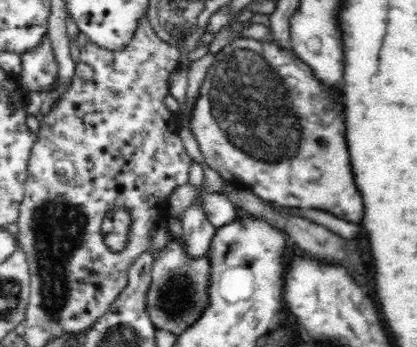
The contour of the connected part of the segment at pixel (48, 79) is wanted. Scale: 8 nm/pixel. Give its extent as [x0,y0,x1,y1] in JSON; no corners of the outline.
[19,35,58,92]

